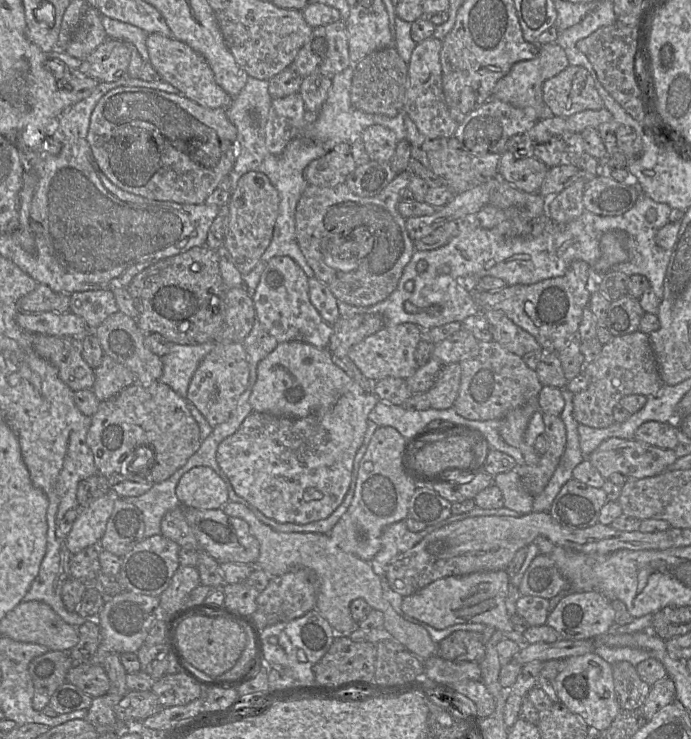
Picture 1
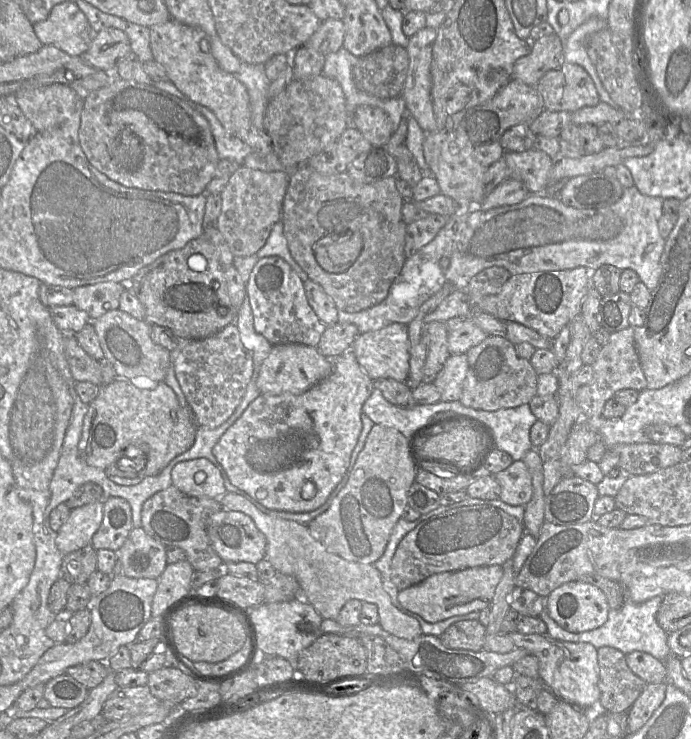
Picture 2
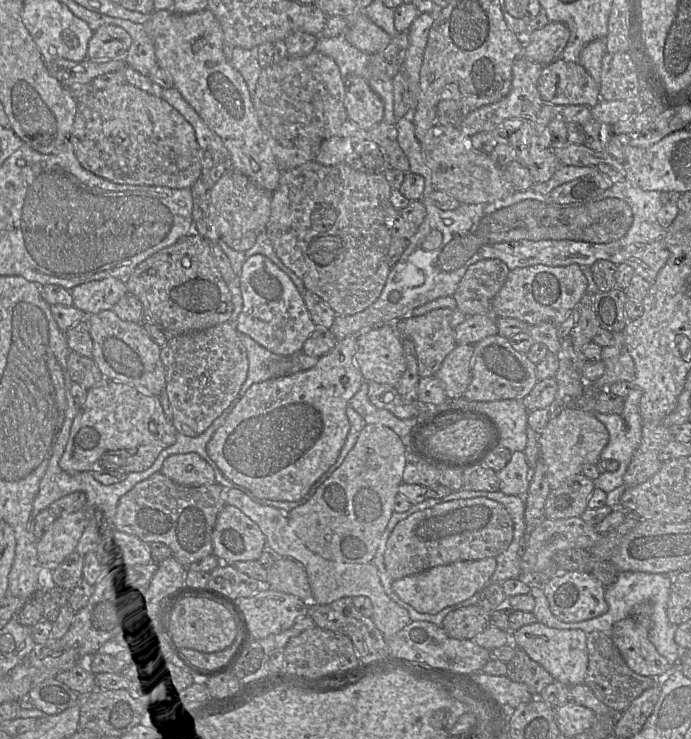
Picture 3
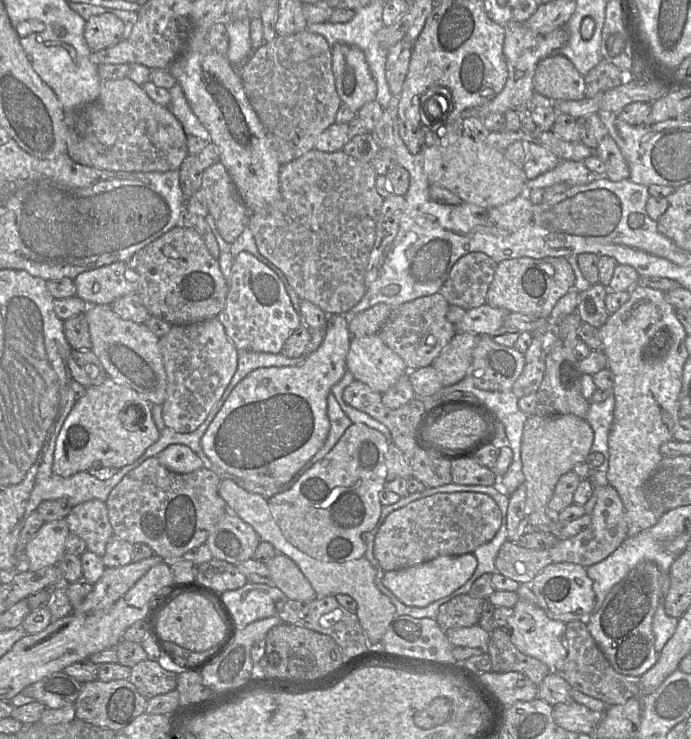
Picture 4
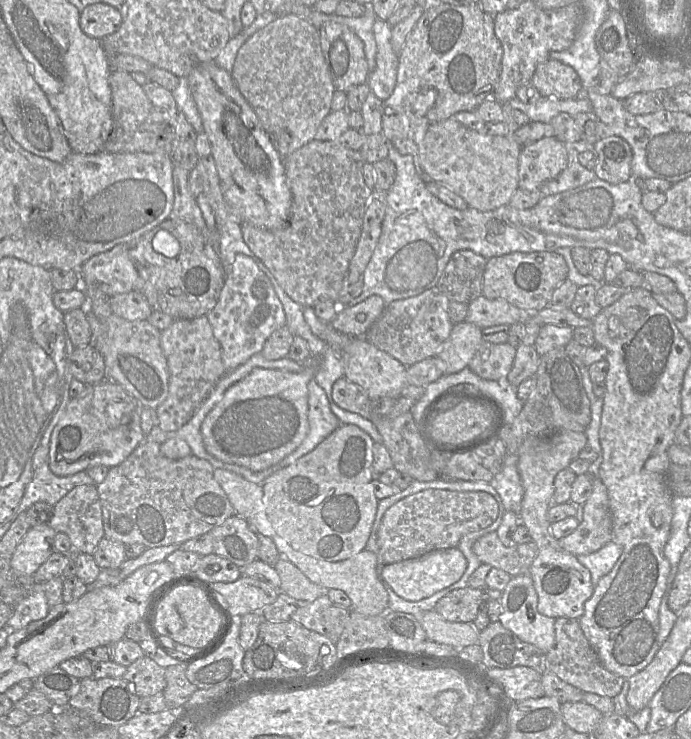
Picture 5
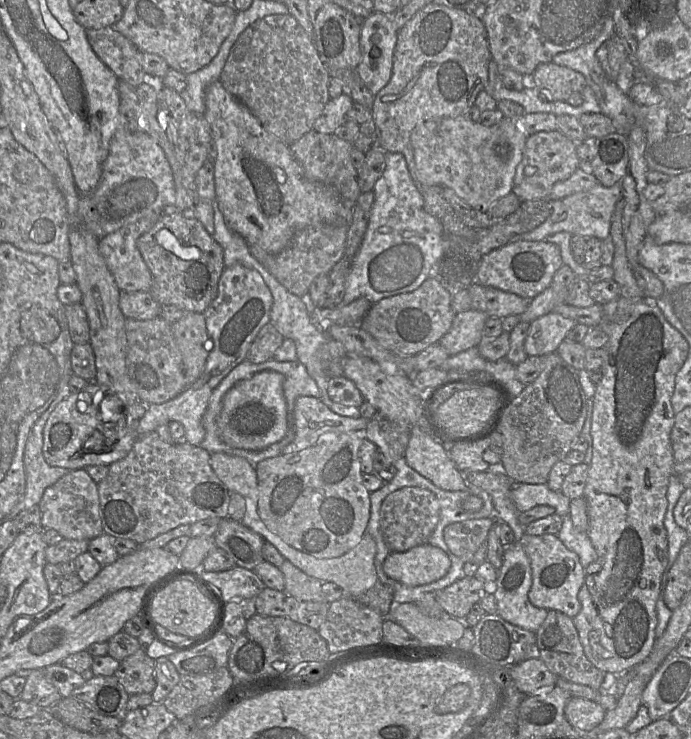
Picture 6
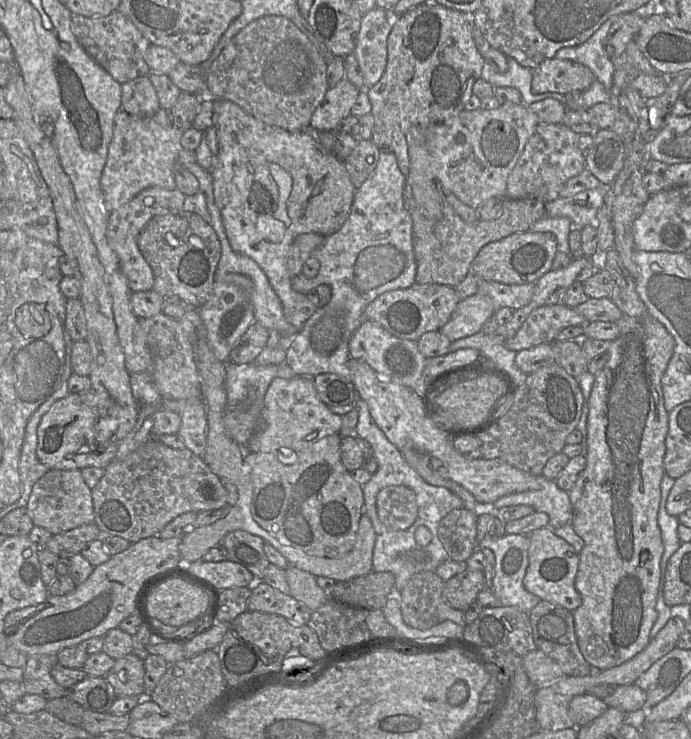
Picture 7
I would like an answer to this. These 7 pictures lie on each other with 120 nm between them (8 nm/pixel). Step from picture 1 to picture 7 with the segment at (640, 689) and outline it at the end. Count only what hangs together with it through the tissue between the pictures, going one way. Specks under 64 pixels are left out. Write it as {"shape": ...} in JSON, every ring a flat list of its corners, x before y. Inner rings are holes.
{"shape":[[541,600,528,613,532,637,538,649,553,659,562,669,565,676,587,676,591,665,583,657,576,639,573,612,558,604]]}

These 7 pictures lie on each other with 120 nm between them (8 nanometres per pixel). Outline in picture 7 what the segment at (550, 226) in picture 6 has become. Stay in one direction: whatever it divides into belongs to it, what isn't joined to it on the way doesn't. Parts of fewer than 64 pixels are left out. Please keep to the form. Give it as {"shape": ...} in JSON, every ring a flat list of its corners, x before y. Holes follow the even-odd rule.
{"shape":[[606,186,582,191,571,197,558,197,545,201,548,217,567,217,572,225,582,229,587,225,596,225,597,212,604,205]]}

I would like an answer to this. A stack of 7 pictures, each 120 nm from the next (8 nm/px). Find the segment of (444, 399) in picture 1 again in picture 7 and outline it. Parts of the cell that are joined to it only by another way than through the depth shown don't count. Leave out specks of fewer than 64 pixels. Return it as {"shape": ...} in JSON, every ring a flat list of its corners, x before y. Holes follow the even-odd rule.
{"shape":[[477,292,460,300,449,321,439,331,454,342,481,331,484,323,495,312,492,300]]}

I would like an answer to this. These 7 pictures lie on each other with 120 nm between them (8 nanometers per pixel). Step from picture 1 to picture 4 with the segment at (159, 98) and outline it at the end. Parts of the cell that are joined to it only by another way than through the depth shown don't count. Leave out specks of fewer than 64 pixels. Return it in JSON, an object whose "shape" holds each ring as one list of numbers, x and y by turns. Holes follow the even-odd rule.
{"shape":[[128,77,102,81,99,97,92,103,65,112,68,127,67,154,76,163,112,172,167,172,179,170,188,156,187,134,169,106,154,102]]}

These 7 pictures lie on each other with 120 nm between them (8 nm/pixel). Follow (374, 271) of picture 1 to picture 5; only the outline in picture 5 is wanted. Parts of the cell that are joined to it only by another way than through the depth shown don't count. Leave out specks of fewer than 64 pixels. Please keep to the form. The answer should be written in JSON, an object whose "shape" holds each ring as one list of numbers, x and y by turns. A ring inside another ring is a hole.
{"shape":[[313,139,284,158,285,175,292,194,292,204,287,223,275,231,259,228,249,222,243,222,241,224,243,240,251,252,269,269,282,289,303,307,314,307,321,300,332,300,337,303,342,296,344,280,347,276,349,265,355,254,356,245,361,234,366,203,372,193,372,189,366,185,363,178,362,167,364,163,365,161,360,152,344,147,339,141,319,141]]}

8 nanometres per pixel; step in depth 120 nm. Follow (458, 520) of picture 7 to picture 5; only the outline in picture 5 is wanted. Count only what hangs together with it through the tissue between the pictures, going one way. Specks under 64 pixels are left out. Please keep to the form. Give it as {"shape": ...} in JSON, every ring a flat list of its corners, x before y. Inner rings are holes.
{"shape":[[496,532,480,537,472,546,478,559,500,569,511,577,529,574,531,564,537,556,537,545,534,542,505,546]]}

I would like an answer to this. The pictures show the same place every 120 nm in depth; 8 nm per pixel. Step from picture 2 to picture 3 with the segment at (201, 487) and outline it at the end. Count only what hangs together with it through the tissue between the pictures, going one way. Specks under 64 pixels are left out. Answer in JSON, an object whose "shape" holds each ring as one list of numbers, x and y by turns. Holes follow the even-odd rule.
{"shape":[[197,453,173,454,165,459,161,472,185,486,201,486,216,482,214,469]]}

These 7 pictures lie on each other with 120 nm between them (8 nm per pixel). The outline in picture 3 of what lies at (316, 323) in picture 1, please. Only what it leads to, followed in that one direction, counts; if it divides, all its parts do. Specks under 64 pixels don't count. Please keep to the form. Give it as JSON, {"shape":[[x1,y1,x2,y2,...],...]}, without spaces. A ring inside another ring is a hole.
{"shape":[[255,254,246,259,239,279,243,308,235,323,236,330,275,354,291,356,301,352,316,325,291,278,268,257]]}

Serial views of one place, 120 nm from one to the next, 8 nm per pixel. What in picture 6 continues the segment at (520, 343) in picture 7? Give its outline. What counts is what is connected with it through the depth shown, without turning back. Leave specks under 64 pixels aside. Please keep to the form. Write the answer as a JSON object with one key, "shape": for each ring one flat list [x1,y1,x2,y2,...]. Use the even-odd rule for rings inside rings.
{"shape":[[555,313,545,314,530,323,524,348,528,356,546,356,556,353,567,333,577,323]]}

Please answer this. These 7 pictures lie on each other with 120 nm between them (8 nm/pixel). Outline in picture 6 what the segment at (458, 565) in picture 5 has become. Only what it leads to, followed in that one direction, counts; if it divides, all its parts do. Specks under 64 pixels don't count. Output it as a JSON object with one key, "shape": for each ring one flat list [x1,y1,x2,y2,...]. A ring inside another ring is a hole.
{"shape":[[430,544,405,552,391,552,383,563,384,573,401,584,416,587,443,578,451,567,451,560,440,548]]}

